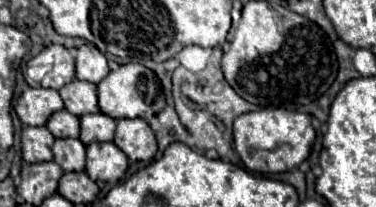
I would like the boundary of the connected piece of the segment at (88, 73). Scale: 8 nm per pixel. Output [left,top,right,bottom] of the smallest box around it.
[76,43,110,83]

